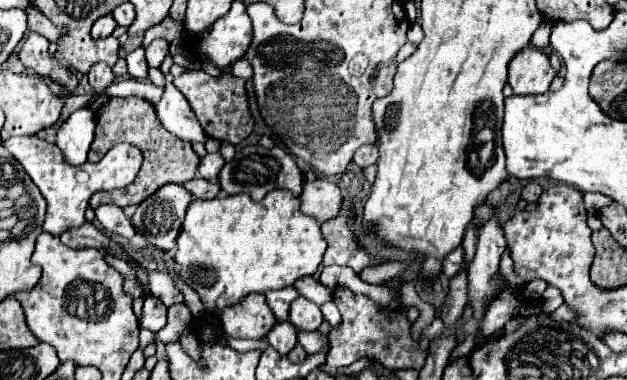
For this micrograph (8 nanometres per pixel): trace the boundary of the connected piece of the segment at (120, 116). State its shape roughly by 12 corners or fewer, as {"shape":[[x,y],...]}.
{"shape":[[111,97],[97,113],[88,161],[114,145],[143,151],[129,187],[91,207],[139,205],[197,175],[191,143],[169,133],[149,101]]}

